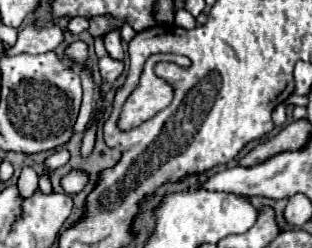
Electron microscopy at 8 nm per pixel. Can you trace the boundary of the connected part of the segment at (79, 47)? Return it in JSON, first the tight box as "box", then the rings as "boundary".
{"box":[66,41,88,65],"boundary":[[[82,41],[72,43],[72,45],[66,49],[66,53],[68,53],[68,57],[72,59],[74,65],[86,65],[86,57],[88,57],[88,47],[86,47],[86,43],[82,43]]]}

